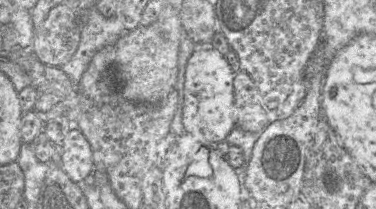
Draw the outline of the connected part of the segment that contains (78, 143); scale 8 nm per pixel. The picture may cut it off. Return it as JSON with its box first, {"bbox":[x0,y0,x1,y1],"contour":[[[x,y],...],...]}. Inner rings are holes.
{"bbox":[62,125,94,182],"contour":[[[72,125],[62,146],[62,169],[73,182],[82,182],[94,168],[93,152],[88,140],[76,125]]]}

